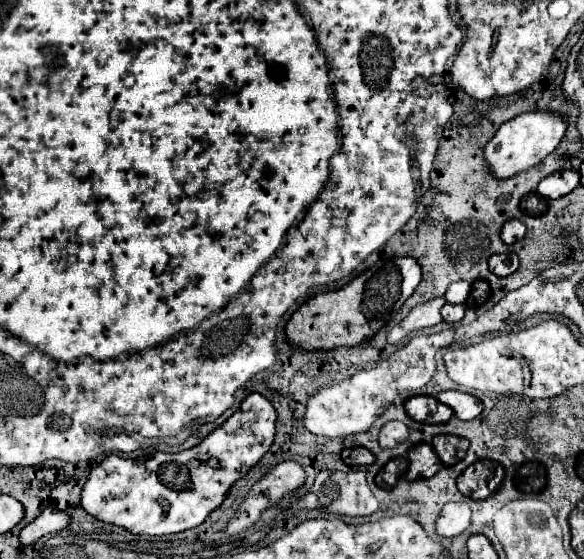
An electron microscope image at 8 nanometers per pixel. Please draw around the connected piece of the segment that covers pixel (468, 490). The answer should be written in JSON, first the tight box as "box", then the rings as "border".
{"box":[457,459,505,501],"border":[[[483,459],[483,461],[469,465],[459,475],[457,487],[465,497],[481,501],[481,499],[487,499],[499,491],[503,477],[505,477],[505,469],[499,463]]]}

